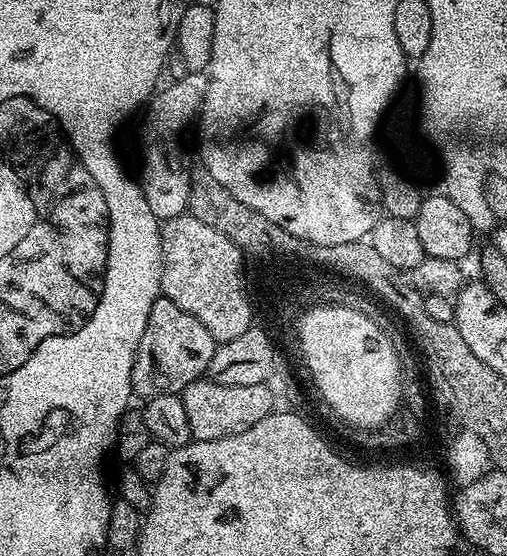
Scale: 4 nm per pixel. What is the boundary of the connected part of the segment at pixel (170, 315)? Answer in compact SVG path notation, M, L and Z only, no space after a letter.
M156 299L134 357L133 396L141 395L141 400L147 401L159 395L180 395L186 384L207 372L217 346L216 338L198 317L186 313L186 309L180 309L174 301Z

